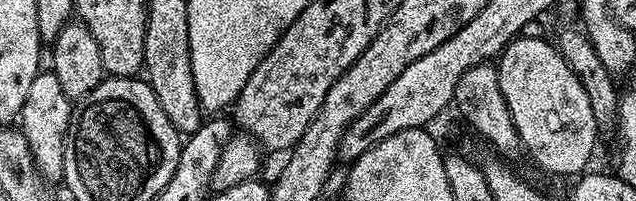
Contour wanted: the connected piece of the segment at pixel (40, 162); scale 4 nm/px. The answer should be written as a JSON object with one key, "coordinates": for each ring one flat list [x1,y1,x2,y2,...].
{"coordinates":[[51,70,38,72,35,82,31,82,27,102,23,102,19,127,27,138,27,146,31,148,35,166,42,180,46,182,60,181,64,177,65,136,69,132,73,110,74,105,67,98,67,94,63,94,63,86,59,86,59,78,55,78]]}

